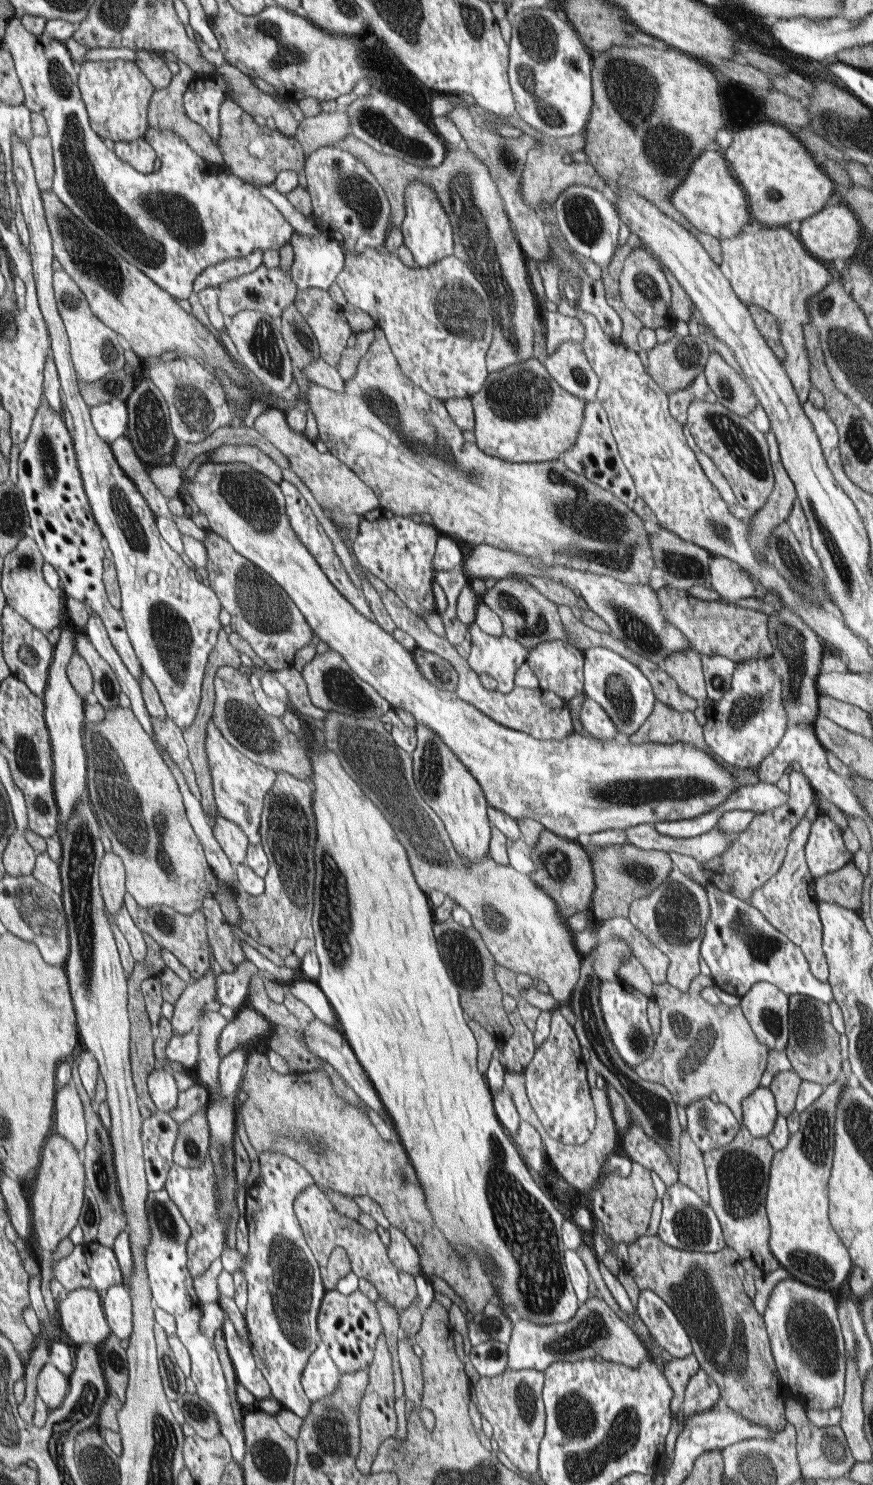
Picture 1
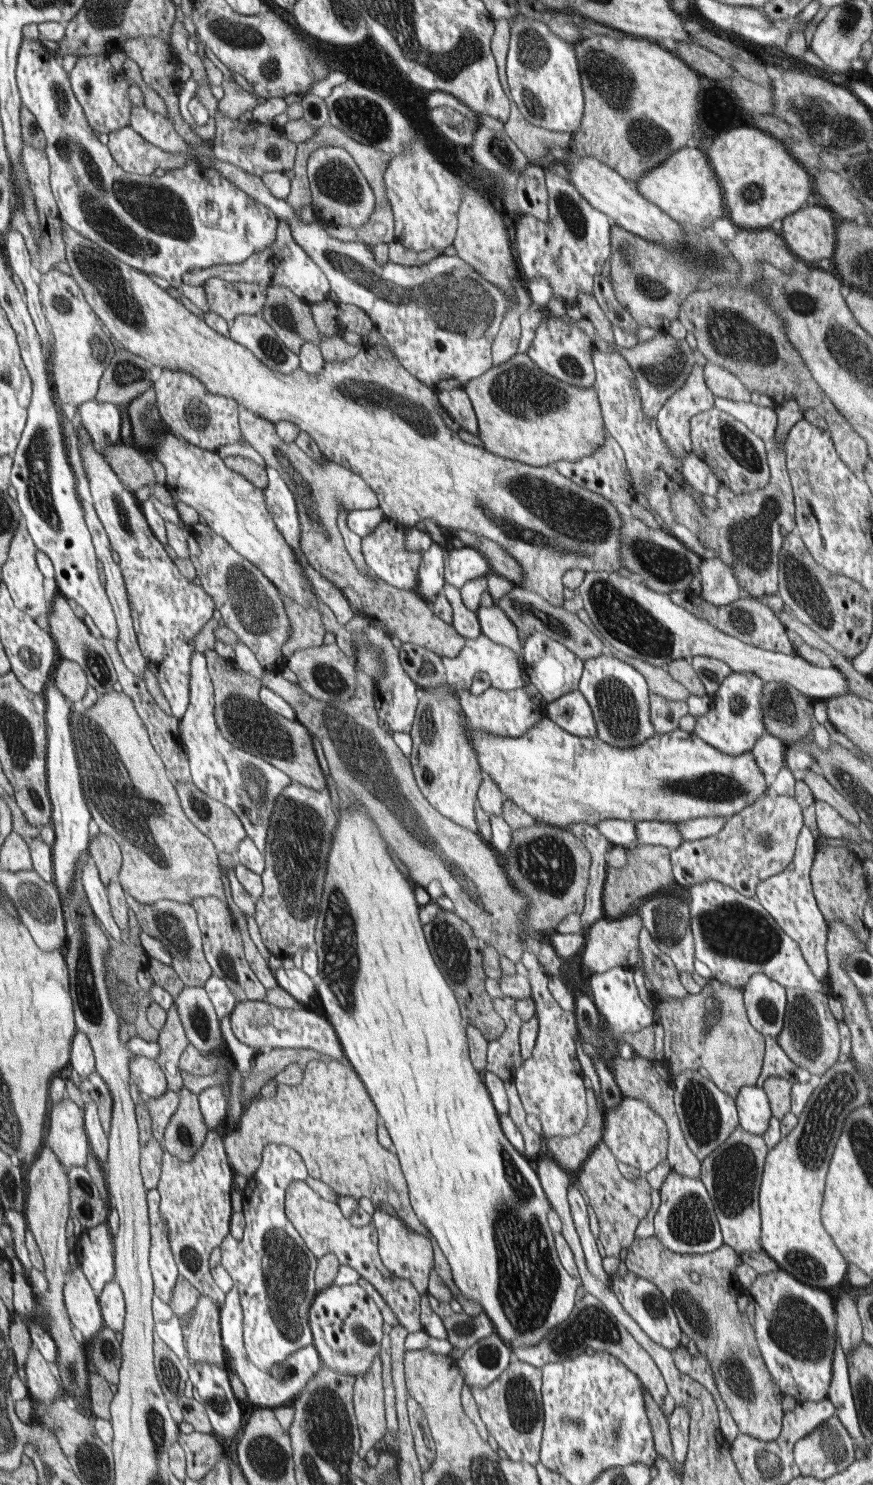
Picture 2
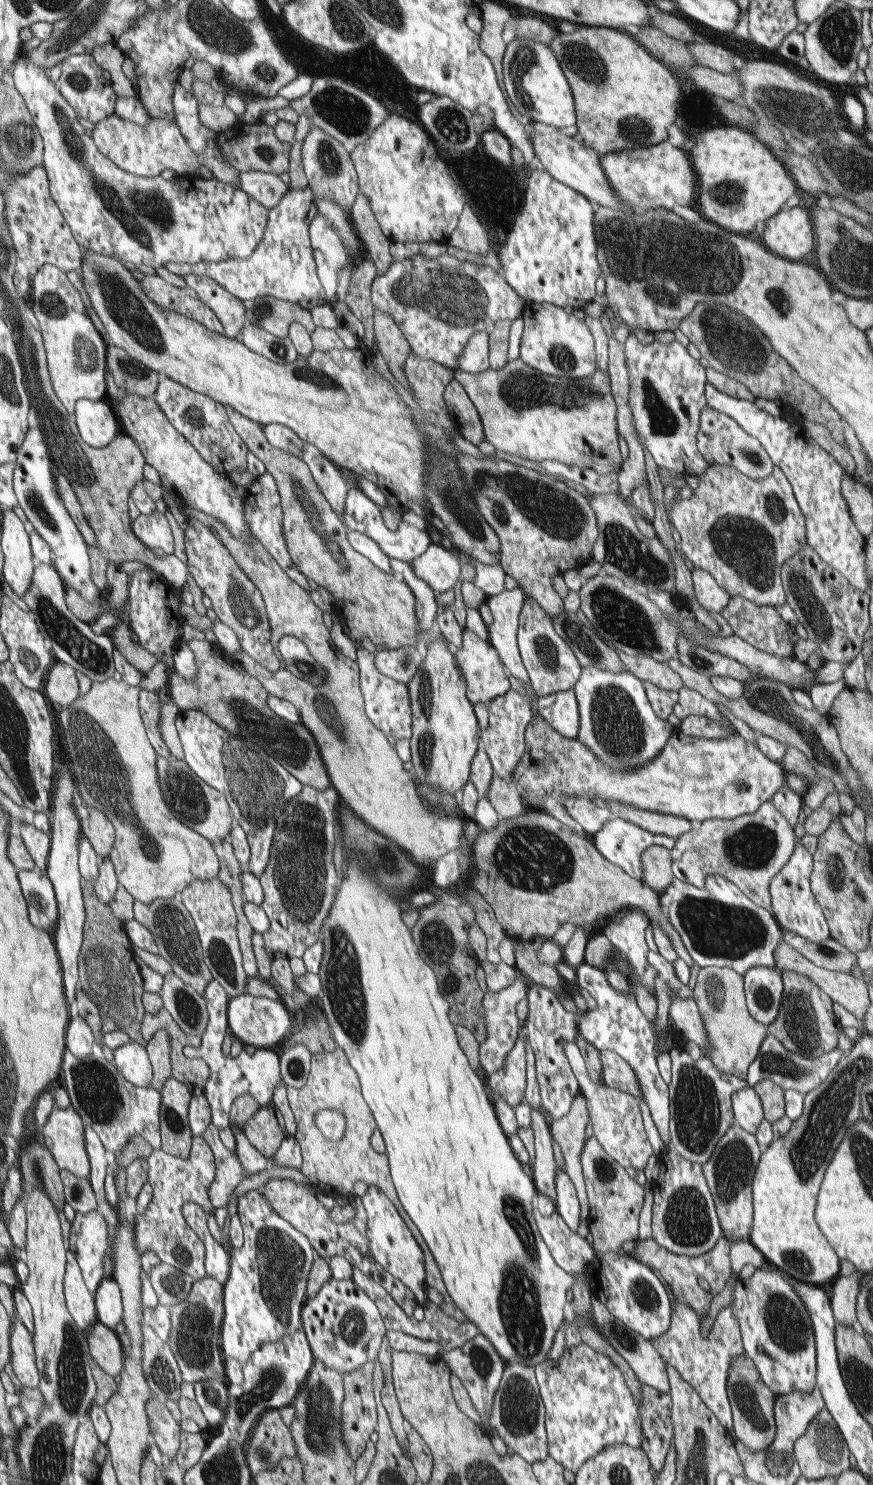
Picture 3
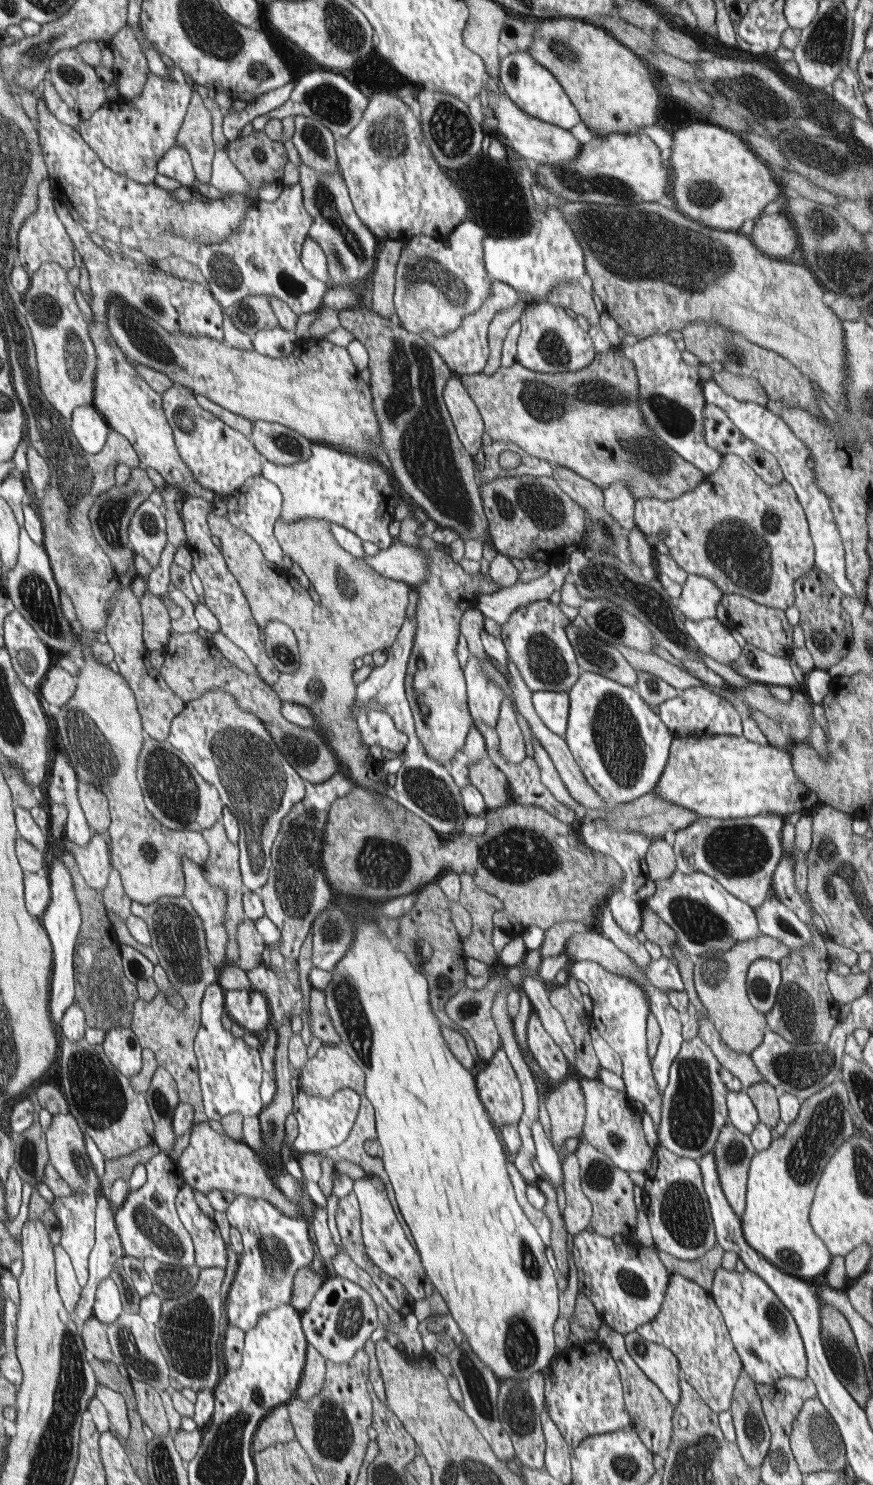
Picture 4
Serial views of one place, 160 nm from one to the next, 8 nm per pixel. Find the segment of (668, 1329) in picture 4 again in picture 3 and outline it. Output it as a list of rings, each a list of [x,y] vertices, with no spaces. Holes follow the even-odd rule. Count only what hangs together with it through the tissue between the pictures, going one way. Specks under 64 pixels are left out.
[[[676,1300],[670,1328],[662,1336],[653,1338],[651,1343],[666,1364],[673,1366],[680,1376],[689,1382],[705,1405],[716,1415],[719,1423],[730,1432],[733,1430],[733,1414],[727,1390],[728,1369],[731,1360],[744,1352],[743,1340],[738,1319],[730,1307],[720,1310],[710,1334],[704,1339],[700,1335],[700,1320],[707,1315],[708,1312],[696,1314],[693,1308]]]

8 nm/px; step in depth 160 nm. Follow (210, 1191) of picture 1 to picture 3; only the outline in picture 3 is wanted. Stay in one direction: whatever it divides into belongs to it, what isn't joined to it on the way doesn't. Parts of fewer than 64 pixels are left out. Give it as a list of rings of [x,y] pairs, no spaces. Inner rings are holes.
[[[196,1135],[192,1138],[189,1158],[176,1158],[161,1149],[154,1149],[147,1162],[148,1183],[152,1186],[153,1197],[146,1207],[147,1211],[136,1214],[136,1250],[141,1257],[146,1252],[154,1252],[161,1262],[187,1273],[194,1280],[200,1280],[208,1275],[204,1264],[204,1244],[186,1222],[182,1207],[185,1202],[195,1202],[203,1207],[205,1214],[215,1210],[208,1196],[216,1173],[214,1154],[202,1135]]]

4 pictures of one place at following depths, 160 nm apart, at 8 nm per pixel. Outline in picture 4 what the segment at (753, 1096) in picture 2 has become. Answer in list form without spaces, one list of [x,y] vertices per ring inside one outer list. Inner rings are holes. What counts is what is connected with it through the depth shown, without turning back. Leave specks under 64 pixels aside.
[[[745,1090],[732,1091],[727,1094],[728,1123],[740,1130],[741,1134],[750,1136],[759,1124],[758,1111]]]

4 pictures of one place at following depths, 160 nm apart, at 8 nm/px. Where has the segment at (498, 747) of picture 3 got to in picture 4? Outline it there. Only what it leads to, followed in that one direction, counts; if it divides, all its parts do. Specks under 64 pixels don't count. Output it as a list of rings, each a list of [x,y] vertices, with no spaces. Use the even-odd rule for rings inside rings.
[[[503,700],[500,708],[500,715],[495,724],[499,742],[499,753],[512,769],[517,769],[518,765],[524,761],[526,756],[526,744],[524,736],[518,725],[518,712],[514,712],[514,706],[510,700]]]

